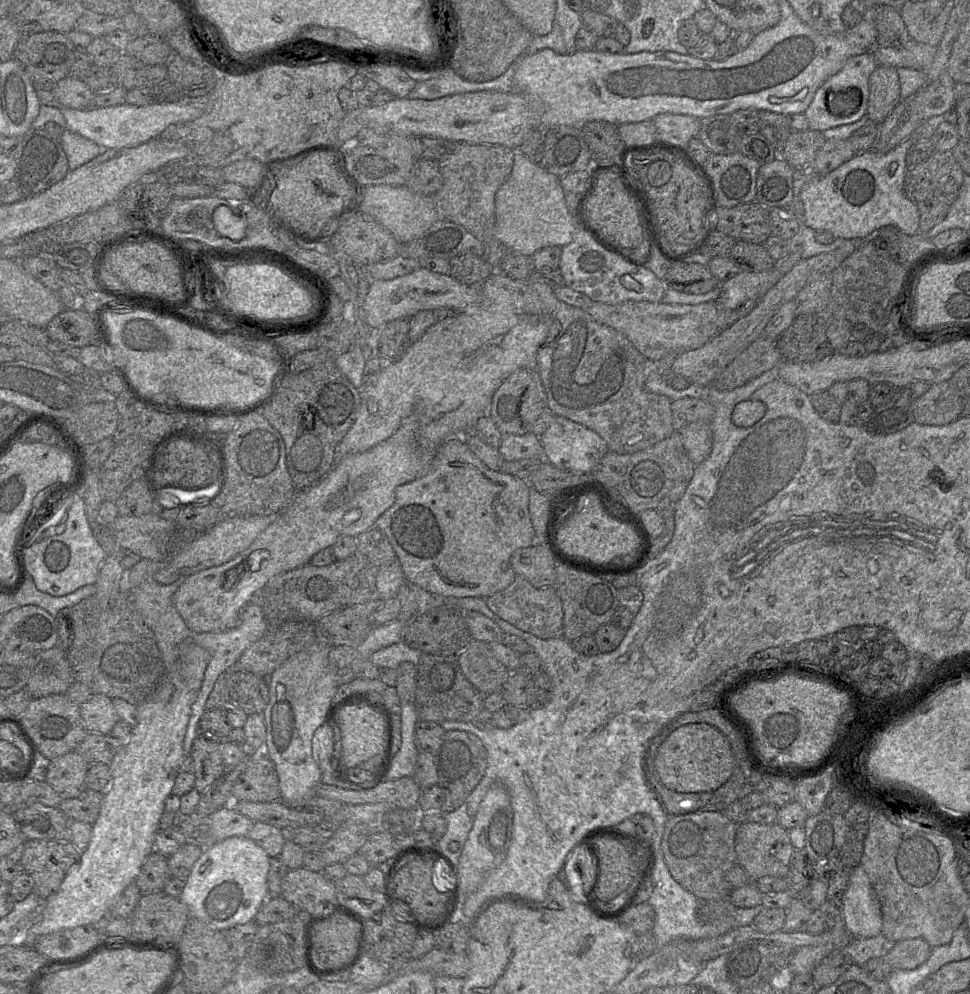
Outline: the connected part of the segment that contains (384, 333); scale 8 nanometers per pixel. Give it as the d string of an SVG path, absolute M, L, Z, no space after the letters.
M407 317L398 318L379 330L379 356L385 364L399 360L409 347L409 321Z

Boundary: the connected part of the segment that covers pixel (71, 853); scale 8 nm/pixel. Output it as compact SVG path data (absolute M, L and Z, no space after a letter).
M27 840L19 863L32 878L34 892L45 900L59 888L81 852L72 842Z

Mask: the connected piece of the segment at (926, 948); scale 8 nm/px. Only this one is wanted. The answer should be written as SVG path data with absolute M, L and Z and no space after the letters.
M923 939L896 942L882 958L893 970L911 970L922 965L930 956L932 947Z

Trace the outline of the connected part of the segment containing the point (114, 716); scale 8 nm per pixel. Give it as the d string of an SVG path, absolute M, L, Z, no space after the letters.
M92 694L80 705L80 714L89 733L107 735L121 721L112 699L103 694Z

